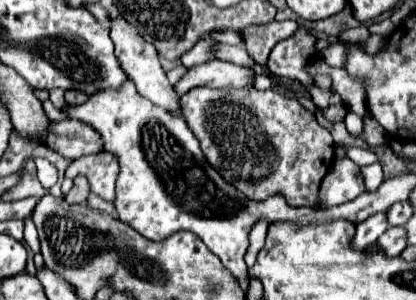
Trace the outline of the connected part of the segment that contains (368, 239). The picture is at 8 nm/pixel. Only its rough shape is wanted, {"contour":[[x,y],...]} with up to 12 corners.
{"contour":[[386,212],[356,226],[354,246],[370,246],[388,230]]}

